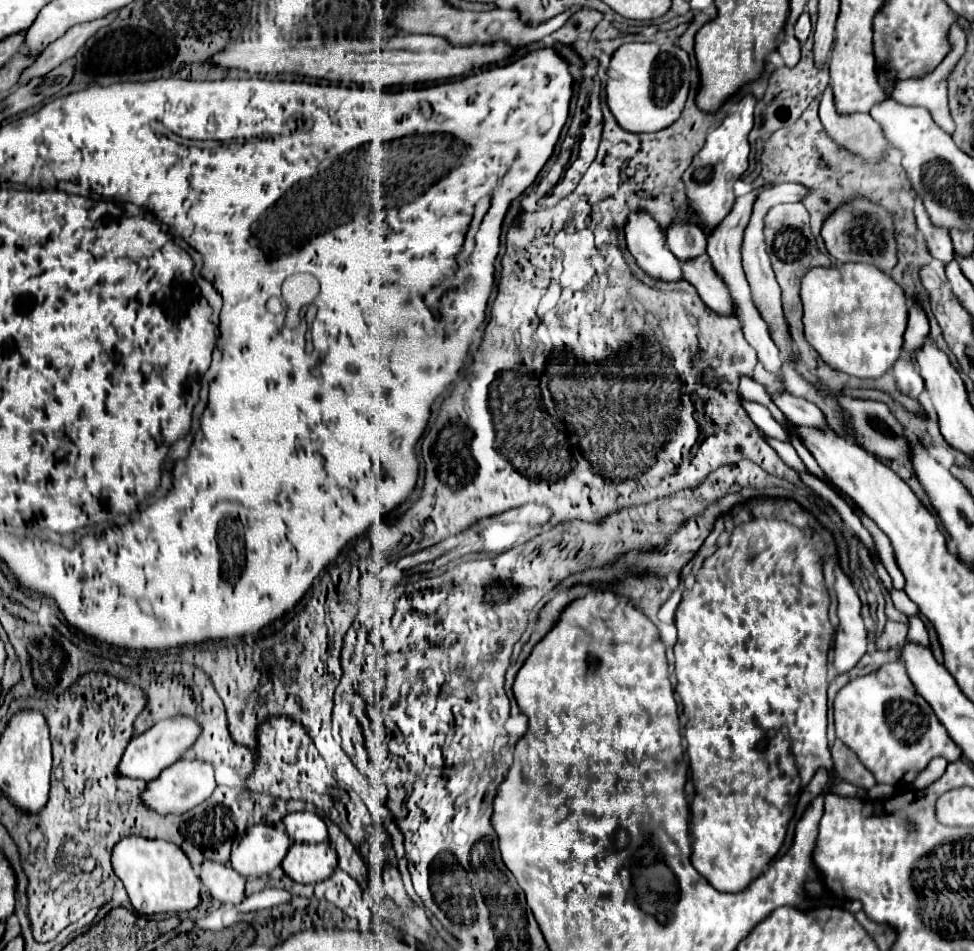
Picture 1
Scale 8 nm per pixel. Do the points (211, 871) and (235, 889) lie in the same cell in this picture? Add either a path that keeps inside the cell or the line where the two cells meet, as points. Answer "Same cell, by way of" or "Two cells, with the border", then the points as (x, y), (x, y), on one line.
Same cell, by way of (222, 878)

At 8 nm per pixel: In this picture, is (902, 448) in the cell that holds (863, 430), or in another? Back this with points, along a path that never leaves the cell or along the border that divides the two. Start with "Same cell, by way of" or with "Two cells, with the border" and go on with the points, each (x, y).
Same cell, by way of (873, 434)

